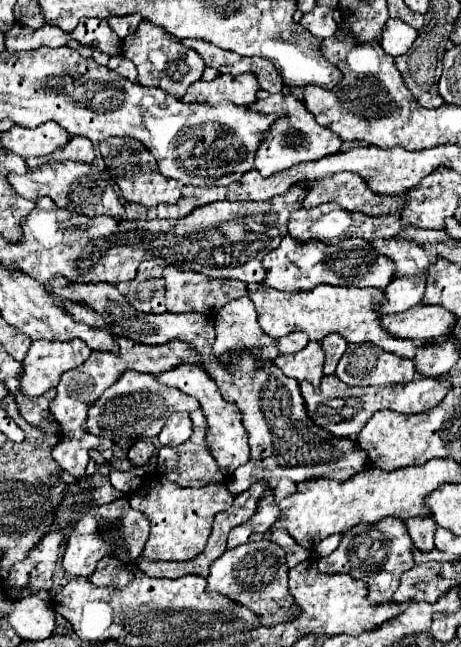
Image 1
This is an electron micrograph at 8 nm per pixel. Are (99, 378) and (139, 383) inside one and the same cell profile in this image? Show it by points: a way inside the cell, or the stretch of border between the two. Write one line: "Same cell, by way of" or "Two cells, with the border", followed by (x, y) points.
Two cells, with the border (88, 416), (89, 407), (106, 390), (109, 390), (110, 386), (116, 384), (124, 372), (140, 371), (141, 373), (152, 373), (155, 375)

